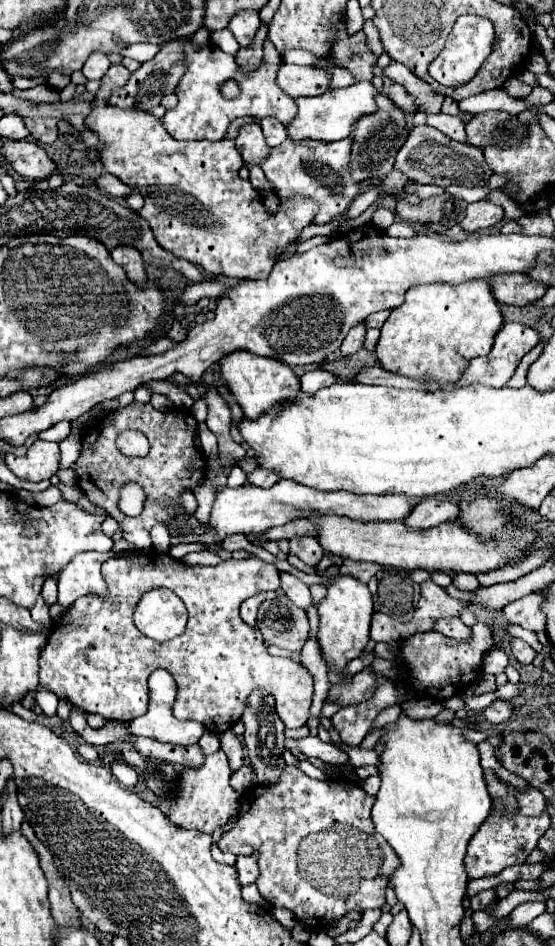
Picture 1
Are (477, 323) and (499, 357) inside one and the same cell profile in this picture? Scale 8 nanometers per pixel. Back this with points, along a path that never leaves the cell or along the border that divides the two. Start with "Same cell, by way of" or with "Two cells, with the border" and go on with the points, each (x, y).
Two cells, with the border (452, 387), (461, 378), (462, 372), (471, 359), (487, 356), (491, 352), (495, 337), (501, 330), (504, 322)

